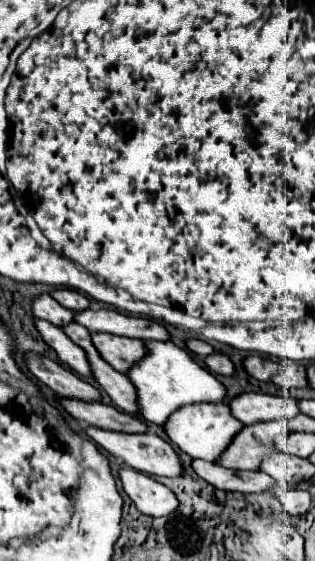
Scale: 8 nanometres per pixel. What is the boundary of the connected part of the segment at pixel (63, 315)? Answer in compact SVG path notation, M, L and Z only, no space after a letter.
M42 294L34 300L32 304L32 310L34 310L34 316L36 318L42 318L42 320L48 320L56 326L66 326L70 322L74 322L74 310L68 310L64 306L60 306L50 294Z

